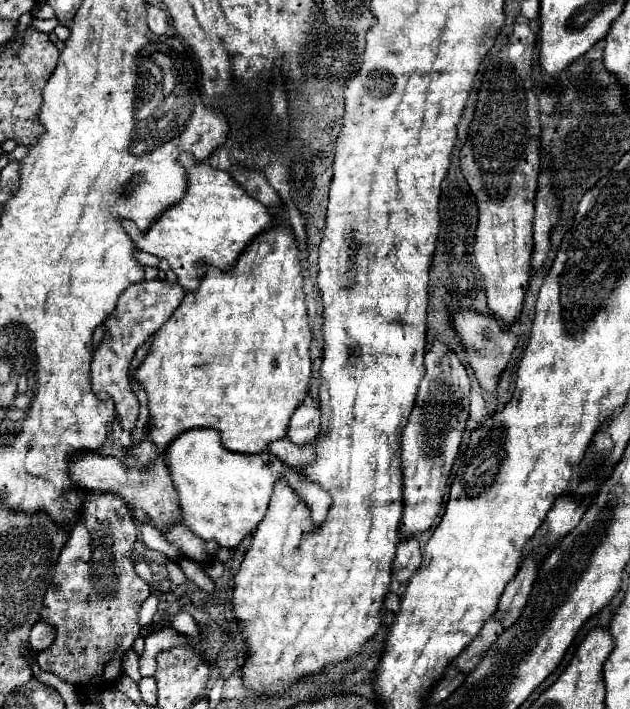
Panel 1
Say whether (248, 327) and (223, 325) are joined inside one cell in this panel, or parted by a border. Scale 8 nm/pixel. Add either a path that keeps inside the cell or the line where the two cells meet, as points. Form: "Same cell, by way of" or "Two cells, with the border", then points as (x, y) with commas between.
Same cell, by way of (236, 326)

